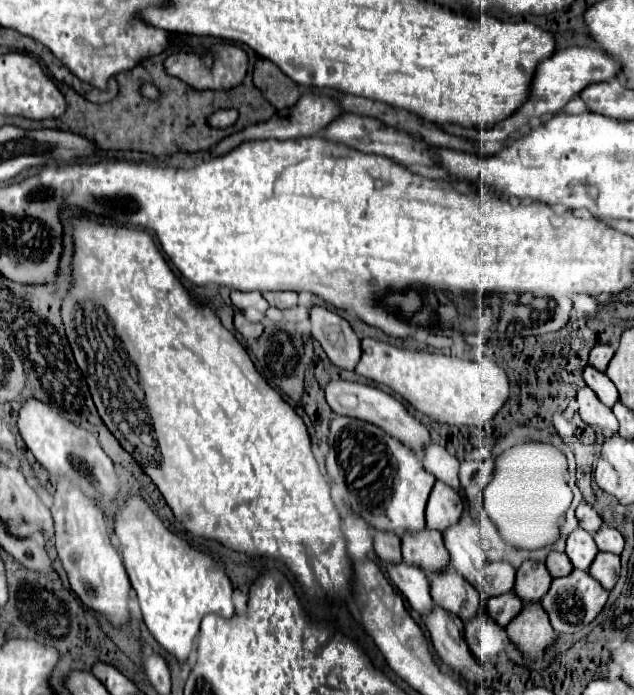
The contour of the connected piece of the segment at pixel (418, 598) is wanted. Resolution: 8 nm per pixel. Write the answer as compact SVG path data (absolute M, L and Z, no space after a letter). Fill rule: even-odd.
M385 562L385 570L389 580L399 588L399 592L407 598L413 610L425 614L433 606L433 600L429 596L429 582L423 568L405 562L397 564Z

